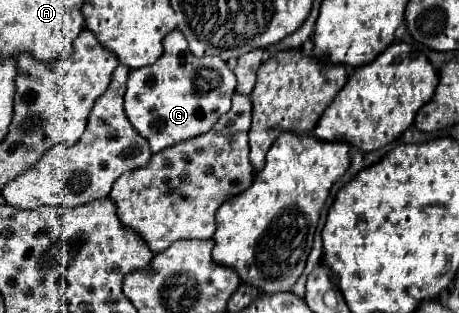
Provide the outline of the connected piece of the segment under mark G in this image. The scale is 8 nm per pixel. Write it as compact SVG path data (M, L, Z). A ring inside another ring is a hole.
M180 30L164 38L164 54L144 70L132 70L124 96L124 110L136 132L148 140L156 154L178 142L206 134L222 114L230 110L236 76L222 58L194 58Z

